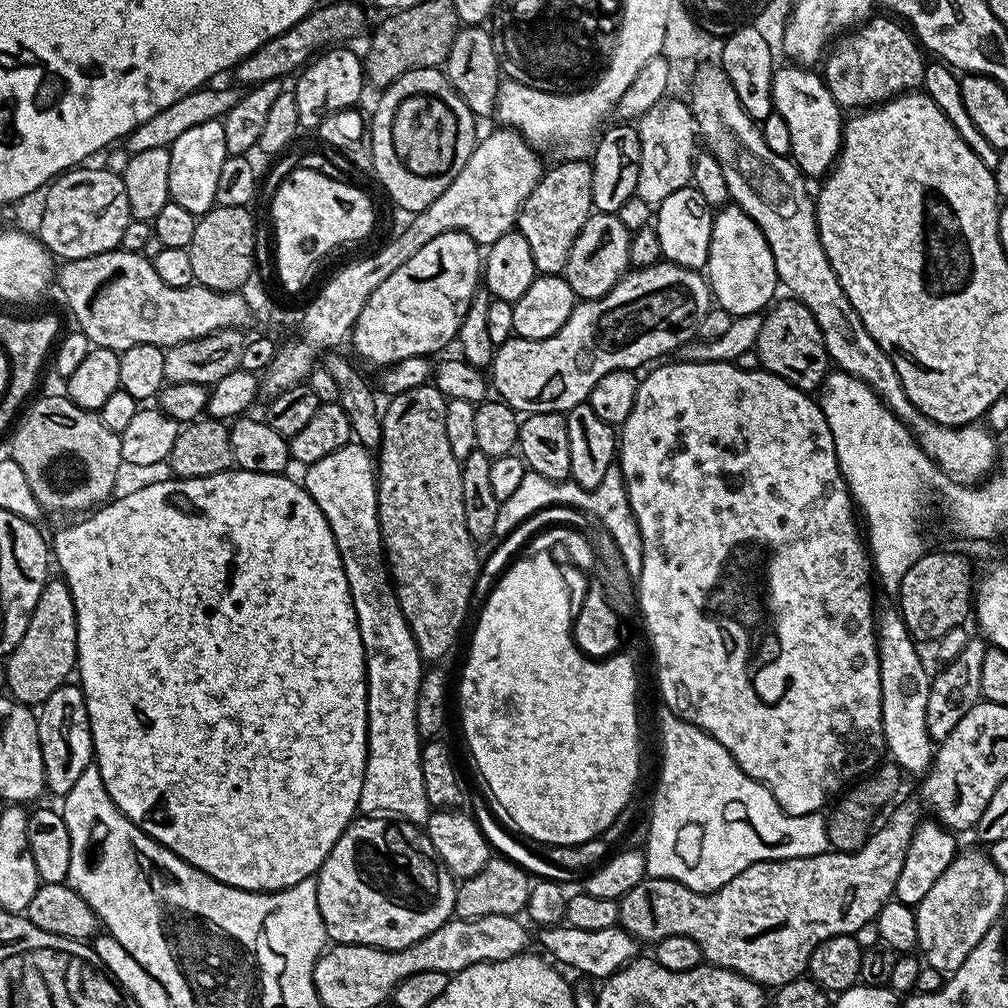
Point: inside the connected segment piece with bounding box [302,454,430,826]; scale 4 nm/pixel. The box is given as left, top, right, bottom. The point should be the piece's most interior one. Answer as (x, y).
(344, 487)

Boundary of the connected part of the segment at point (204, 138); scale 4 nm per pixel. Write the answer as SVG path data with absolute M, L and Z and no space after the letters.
M219 120L202 122L202 126L193 126L186 130L172 143L170 149L170 200L171 203L190 210L197 218L205 216L211 208L216 207L216 189L218 187L218 173L222 171L222 162L226 162L226 130Z

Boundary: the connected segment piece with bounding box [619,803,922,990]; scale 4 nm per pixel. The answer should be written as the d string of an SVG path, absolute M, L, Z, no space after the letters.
M897 803L895 807L887 813L887 816L889 815L888 821L886 821L884 825L881 823L879 827L873 831L872 835L869 836L868 841L856 852L829 850L822 854L803 856L802 858L754 862L750 866L746 866L746 870L742 870L742 874L734 874L734 878L730 878L730 882L726 882L726 886L722 886L713 892L695 892L686 886L682 886L682 882L671 880L670 878L662 878L661 876L645 878L642 882L638 882L638 886L634 886L634 890L630 890L620 899L619 927L630 933L637 942L644 943L645 940L648 946L655 946L662 938L670 938L671 936L689 936L690 938L694 938L694 942L698 942L698 950L702 950L704 960L707 961L707 963L717 964L720 968L729 968L732 972L742 974L746 979L754 981L755 984L767 986L772 990L782 987L786 982L794 982L799 976L803 976L807 973L810 954L814 954L816 947L822 942L826 942L826 938L860 934L860 931L862 931L867 924L869 927L869 925L875 921L876 915L880 913L884 903L893 899L896 883L898 882L898 874L902 874L902 862L906 862L906 850L910 846L912 836L922 820L918 805L899 804L900 803Z

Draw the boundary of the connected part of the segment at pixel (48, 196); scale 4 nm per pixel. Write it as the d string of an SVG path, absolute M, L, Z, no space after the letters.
M92 166L68 169L51 181L43 193L44 209L40 212L38 238L53 257L64 262L119 249L122 233L132 219L124 177L111 173L105 166L88 167Z

